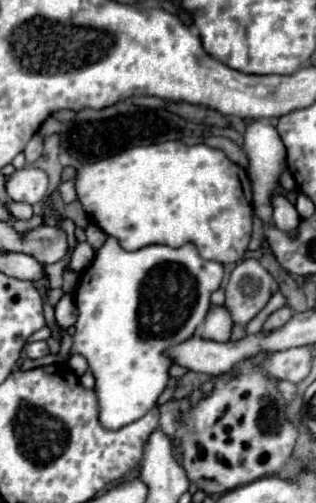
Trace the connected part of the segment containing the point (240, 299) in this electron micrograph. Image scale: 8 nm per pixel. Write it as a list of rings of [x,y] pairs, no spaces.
[[[240,261],[226,285],[226,303],[234,325],[246,325],[252,321],[268,303],[268,299],[278,291],[274,277],[256,261]]]

